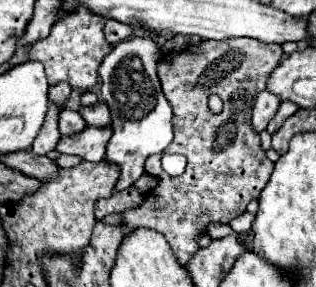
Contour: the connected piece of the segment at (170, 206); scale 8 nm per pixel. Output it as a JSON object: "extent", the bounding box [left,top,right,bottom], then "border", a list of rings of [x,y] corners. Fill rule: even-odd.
{"extent":[120,38,282,266],"border":[[[234,38],[234,40],[222,40],[222,42],[202,40],[200,44],[190,46],[178,54],[164,54],[160,58],[158,76],[162,82],[164,96],[172,104],[172,110],[174,110],[174,140],[170,148],[166,148],[166,152],[186,156],[188,164],[182,176],[168,176],[160,166],[162,154],[150,156],[146,160],[146,172],[158,178],[158,186],[150,194],[146,194],[140,206],[122,212],[120,230],[124,234],[130,234],[138,228],[152,228],[160,232],[170,244],[178,264],[186,266],[188,260],[200,250],[198,238],[206,234],[208,224],[230,222],[232,218],[246,212],[248,202],[260,196],[274,168],[274,164],[266,158],[264,150],[260,148],[260,138],[250,128],[250,110],[254,106],[256,96],[266,88],[268,76],[280,64],[280,58],[282,58],[280,44],[266,44],[254,38]],[[212,94],[220,96],[224,102],[224,108],[218,114],[214,114],[208,108],[208,98]]]}

